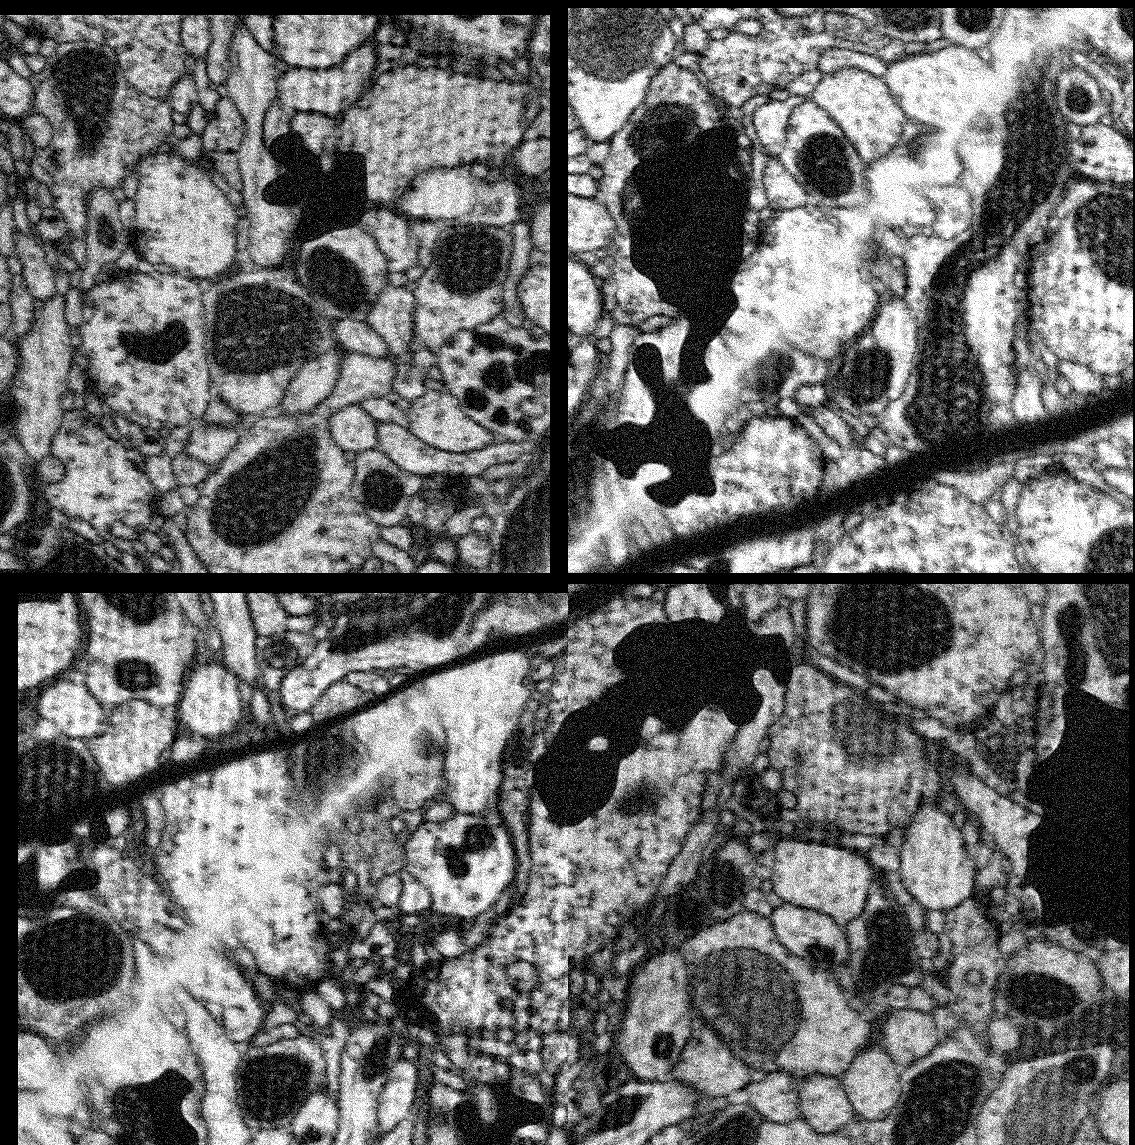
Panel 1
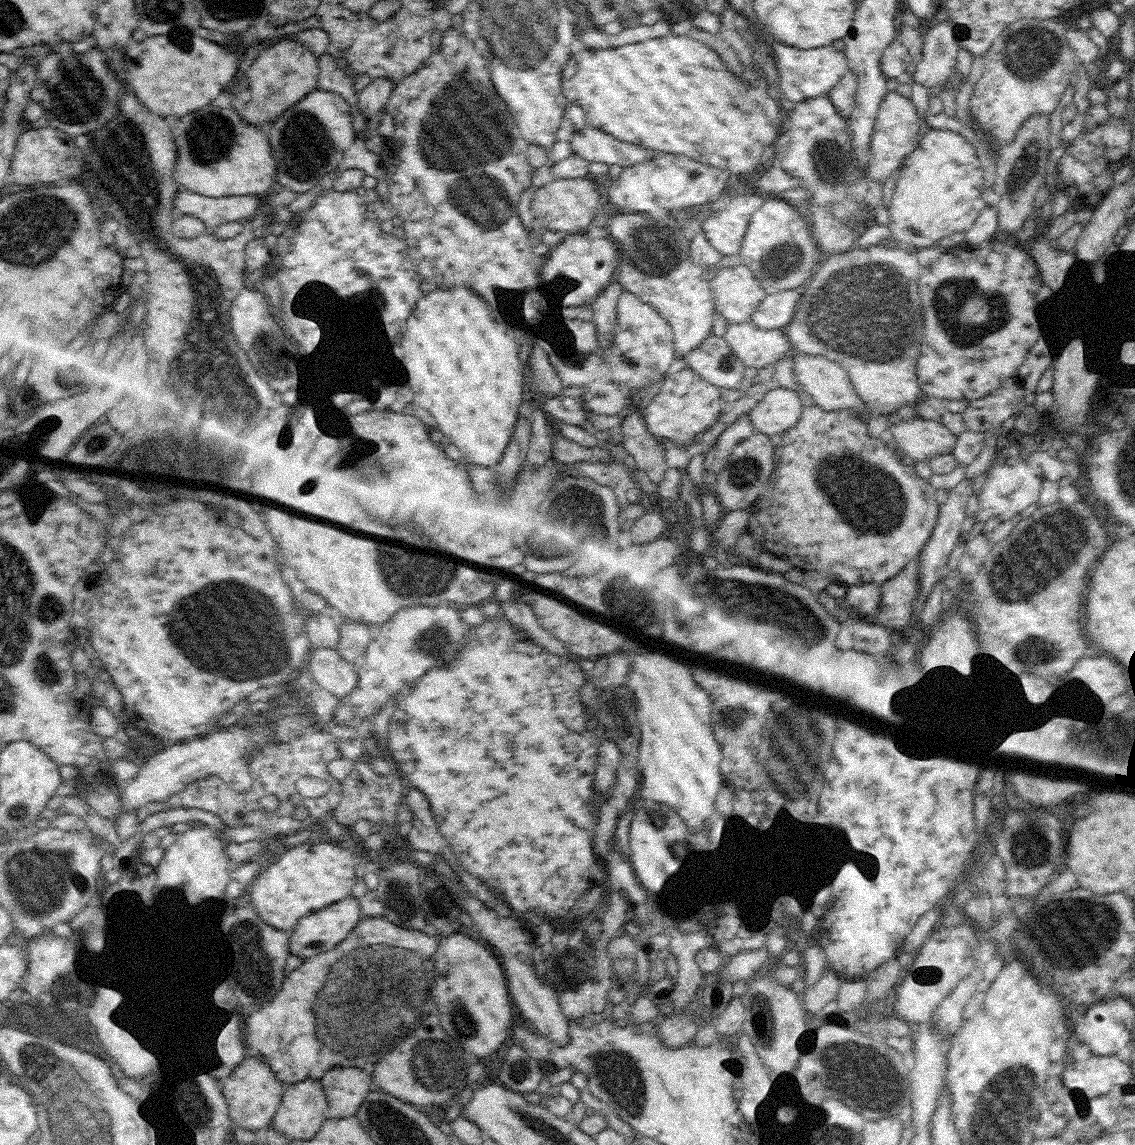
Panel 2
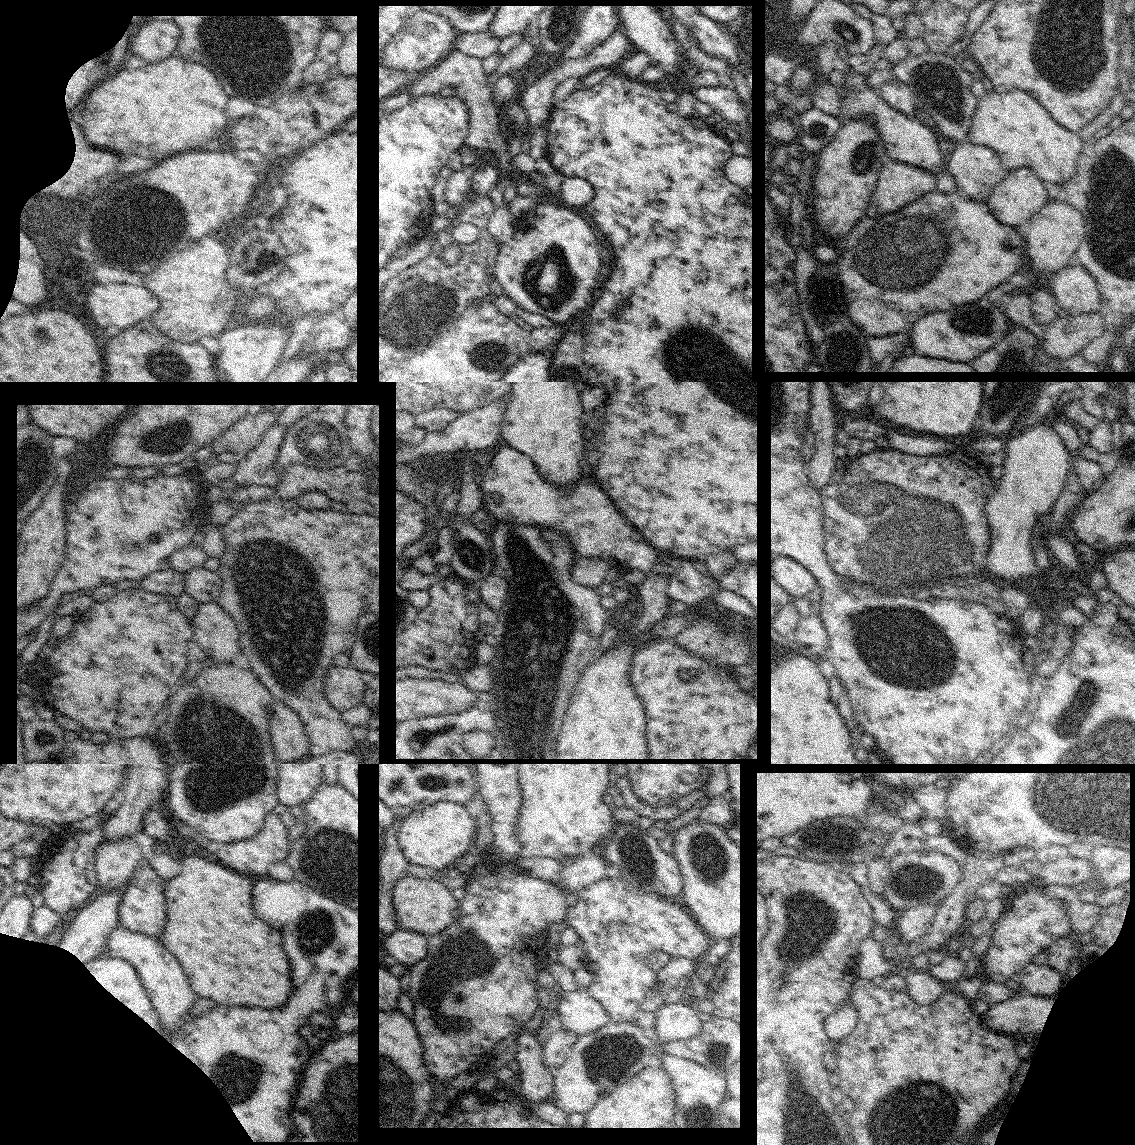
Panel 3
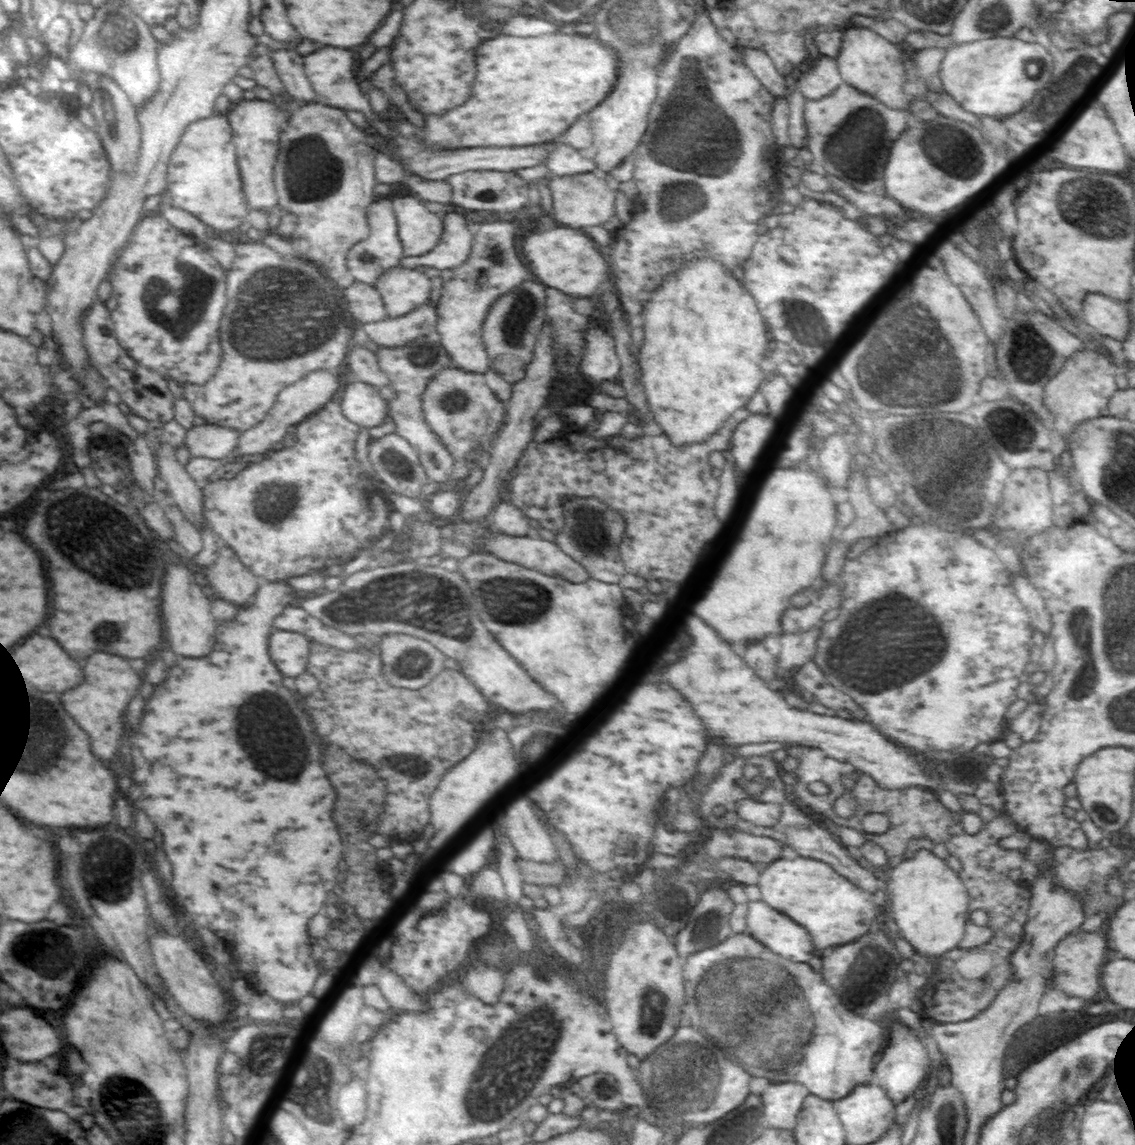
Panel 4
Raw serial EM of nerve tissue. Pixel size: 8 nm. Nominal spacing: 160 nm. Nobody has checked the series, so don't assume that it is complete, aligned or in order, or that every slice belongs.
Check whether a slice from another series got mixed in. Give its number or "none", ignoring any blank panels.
none

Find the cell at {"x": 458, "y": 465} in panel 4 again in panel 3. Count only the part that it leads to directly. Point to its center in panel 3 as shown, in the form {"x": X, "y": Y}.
{"x": 403, "y": 699}

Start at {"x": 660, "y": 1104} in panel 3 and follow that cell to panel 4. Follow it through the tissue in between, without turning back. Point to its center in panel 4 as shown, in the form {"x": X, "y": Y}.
{"x": 867, "y": 60}

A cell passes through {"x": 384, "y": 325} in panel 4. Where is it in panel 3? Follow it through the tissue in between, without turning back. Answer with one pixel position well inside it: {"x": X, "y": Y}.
{"x": 298, "y": 580}

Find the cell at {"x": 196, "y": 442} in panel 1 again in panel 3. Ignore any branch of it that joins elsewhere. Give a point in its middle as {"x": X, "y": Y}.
{"x": 216, "y": 631}

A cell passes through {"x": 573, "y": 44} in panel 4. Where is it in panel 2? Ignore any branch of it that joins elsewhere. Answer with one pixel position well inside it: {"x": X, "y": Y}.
{"x": 666, "y": 93}

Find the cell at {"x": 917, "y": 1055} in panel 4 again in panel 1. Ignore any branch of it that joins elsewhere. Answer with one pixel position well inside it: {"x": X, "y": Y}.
{"x": 909, "y": 1036}

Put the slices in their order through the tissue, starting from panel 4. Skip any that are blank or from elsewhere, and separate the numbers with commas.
4, 2, 1, 3

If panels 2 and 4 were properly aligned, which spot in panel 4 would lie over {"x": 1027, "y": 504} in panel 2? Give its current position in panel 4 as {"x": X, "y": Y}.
{"x": 120, "y": 492}

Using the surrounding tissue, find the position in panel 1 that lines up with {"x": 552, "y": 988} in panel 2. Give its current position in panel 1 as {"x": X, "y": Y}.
{"x": 574, "y": 1000}

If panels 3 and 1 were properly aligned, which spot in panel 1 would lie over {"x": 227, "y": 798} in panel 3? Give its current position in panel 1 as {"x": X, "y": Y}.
{"x": 347, "y": 264}

